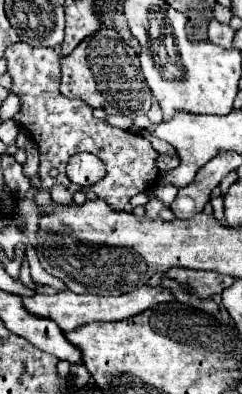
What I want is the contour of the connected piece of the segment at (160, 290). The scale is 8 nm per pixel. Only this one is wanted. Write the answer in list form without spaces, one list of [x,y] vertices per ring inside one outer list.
[[[138,287],[130,293],[124,293],[124,295],[118,295],[118,297],[100,297],[100,295],[76,295],[76,293],[70,293],[68,289],[66,291],[60,291],[60,293],[54,293],[54,295],[34,295],[34,297],[22,297],[22,303],[24,303],[24,309],[30,311],[30,315],[34,317],[44,317],[44,319],[52,319],[56,321],[62,331],[74,331],[78,329],[80,325],[86,325],[86,323],[94,323],[94,321],[122,321],[122,319],[128,319],[128,317],[134,317],[154,305],[160,305],[160,303],[168,303],[172,299],[170,291],[166,291],[164,287]]]

